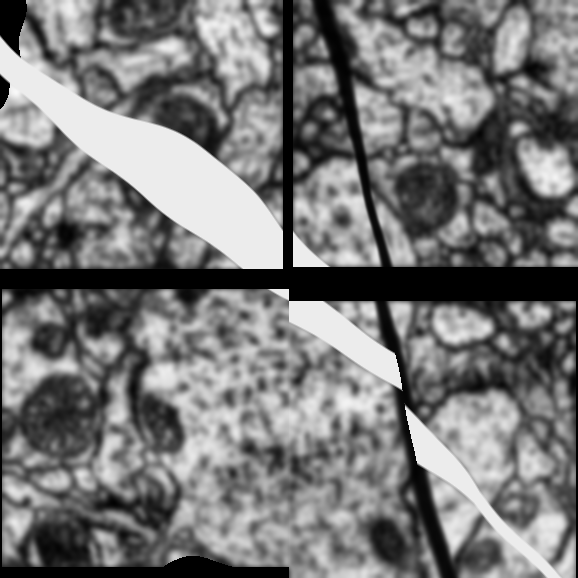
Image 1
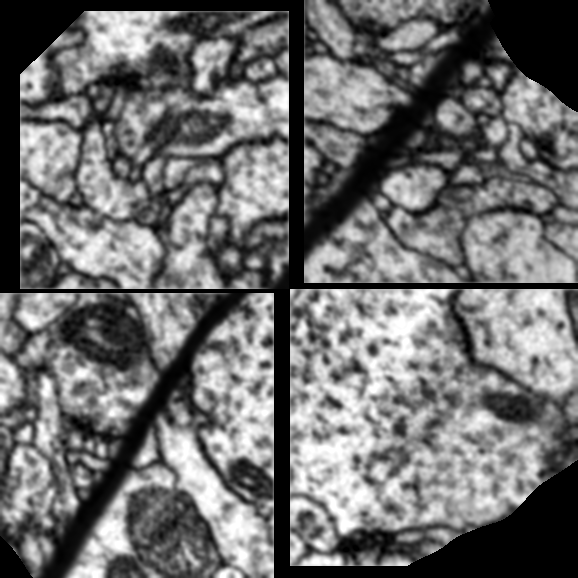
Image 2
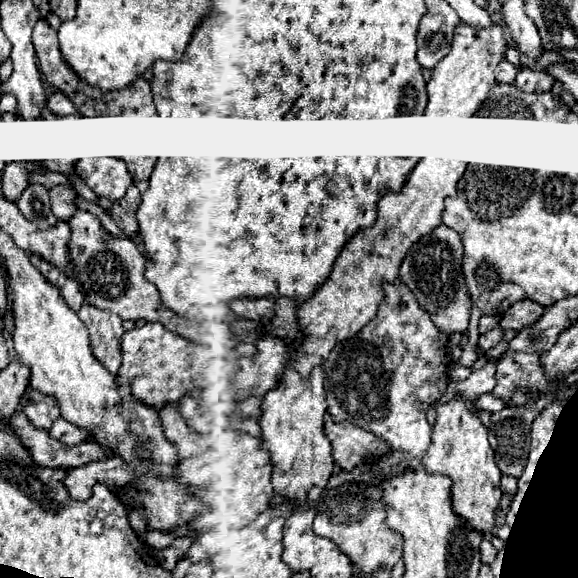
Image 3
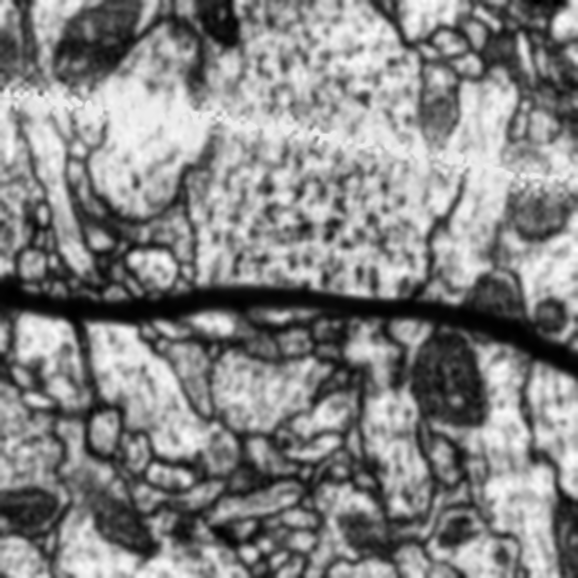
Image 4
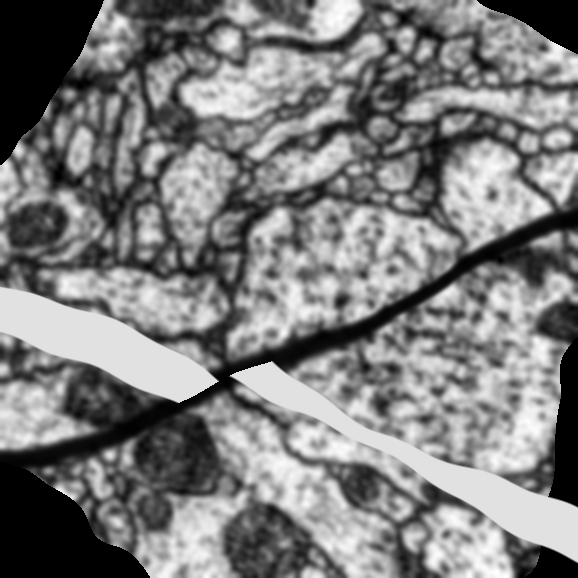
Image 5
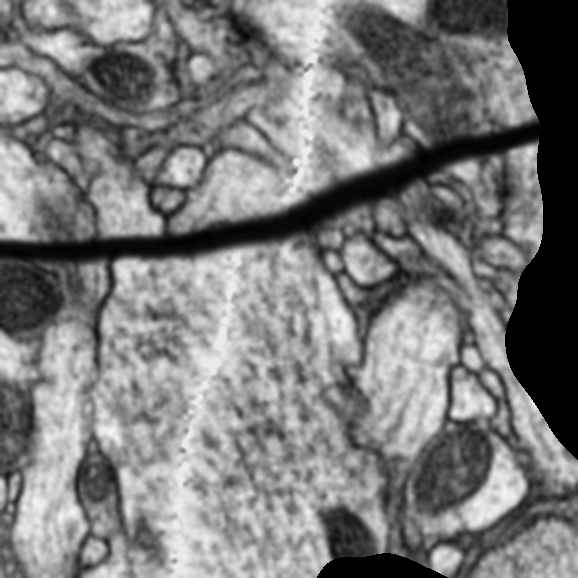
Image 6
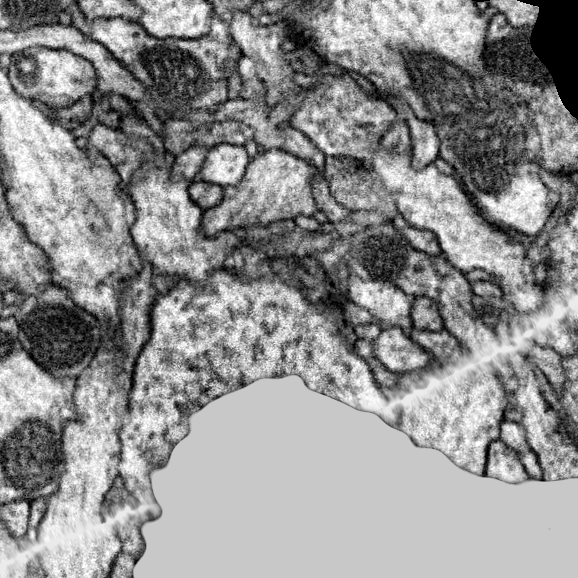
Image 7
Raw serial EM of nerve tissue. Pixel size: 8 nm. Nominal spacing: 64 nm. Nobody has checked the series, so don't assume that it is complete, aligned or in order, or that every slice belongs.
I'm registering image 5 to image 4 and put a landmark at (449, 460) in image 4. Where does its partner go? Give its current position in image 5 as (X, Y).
(37, 369)

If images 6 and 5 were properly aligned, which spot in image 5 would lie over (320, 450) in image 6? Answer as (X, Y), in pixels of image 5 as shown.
(491, 289)

